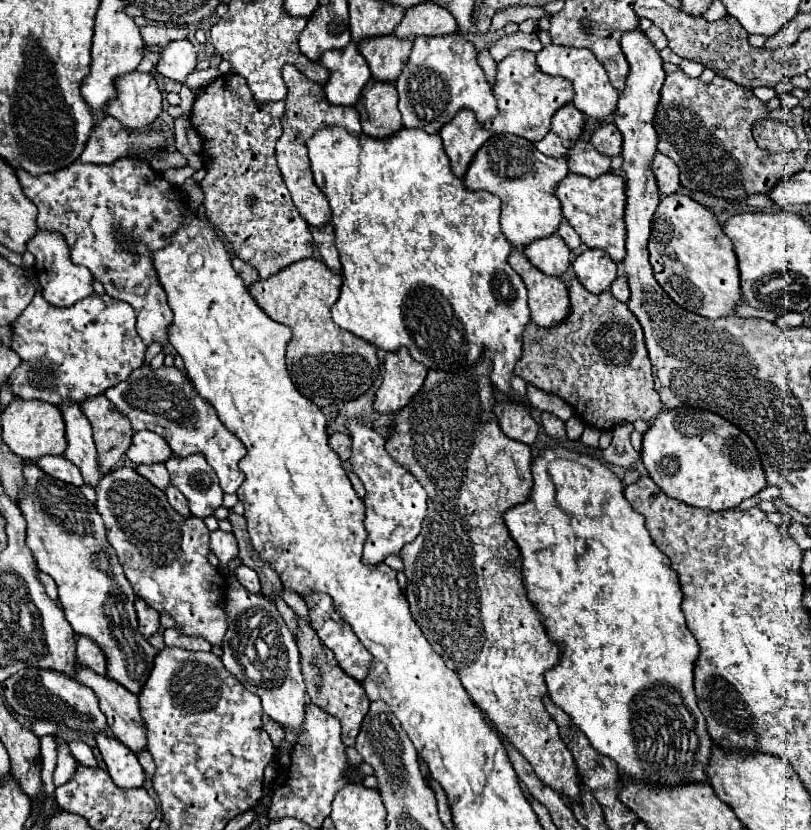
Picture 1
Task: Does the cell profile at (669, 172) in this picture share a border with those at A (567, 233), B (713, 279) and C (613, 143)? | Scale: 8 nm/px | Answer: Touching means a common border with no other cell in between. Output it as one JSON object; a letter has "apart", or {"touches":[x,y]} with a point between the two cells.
{"A":"apart","B":{"touches":[669,194]},"C":"apart"}

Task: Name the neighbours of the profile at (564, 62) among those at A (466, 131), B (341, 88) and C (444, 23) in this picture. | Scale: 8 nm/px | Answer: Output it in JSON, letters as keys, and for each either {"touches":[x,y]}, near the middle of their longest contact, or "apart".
{"A":"apart","B":"apart","C":"apart"}

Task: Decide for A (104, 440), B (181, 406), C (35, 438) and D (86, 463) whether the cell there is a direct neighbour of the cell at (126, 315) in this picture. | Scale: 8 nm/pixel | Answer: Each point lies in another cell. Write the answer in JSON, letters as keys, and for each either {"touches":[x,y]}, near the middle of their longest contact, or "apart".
{"A":{"touches":[92,397]},"B":{"touches":[122,380]},"C":{"touches":[38,398]},"D":{"touches":[70,400]}}

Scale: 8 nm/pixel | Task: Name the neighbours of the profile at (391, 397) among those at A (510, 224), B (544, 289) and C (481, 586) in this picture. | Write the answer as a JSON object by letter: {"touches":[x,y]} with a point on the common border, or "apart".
{"A":"apart","B":"apart","C":{"touches":[414,396]}}

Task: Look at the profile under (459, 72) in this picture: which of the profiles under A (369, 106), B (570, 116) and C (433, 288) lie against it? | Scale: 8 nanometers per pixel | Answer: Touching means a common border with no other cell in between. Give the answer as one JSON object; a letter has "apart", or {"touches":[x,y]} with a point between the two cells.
{"A":{"touches":[397,104]},"B":"apart","C":{"touches":[421,130]}}

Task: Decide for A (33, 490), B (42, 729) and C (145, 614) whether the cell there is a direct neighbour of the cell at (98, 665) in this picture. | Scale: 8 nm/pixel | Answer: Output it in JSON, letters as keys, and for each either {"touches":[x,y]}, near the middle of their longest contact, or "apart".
{"A":{"touches":[99,646]},"B":"apart","C":"apart"}

